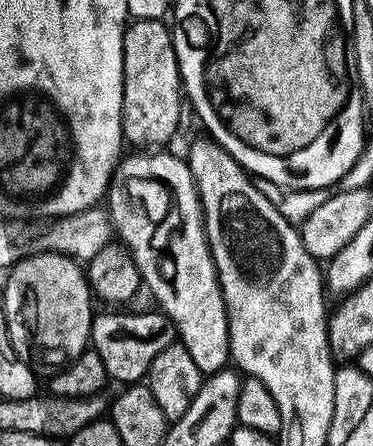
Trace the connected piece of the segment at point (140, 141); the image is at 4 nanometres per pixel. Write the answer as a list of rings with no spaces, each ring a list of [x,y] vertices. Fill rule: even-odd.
[[[134,19],[128,25],[123,34],[123,106],[121,107],[121,134],[126,141],[129,140],[141,150],[157,150],[165,144],[177,132],[177,127],[181,124],[181,100],[183,104],[183,89],[181,87],[181,75],[179,74],[179,62],[175,58],[175,46],[173,45],[173,34],[170,25],[164,19],[139,20]]]

